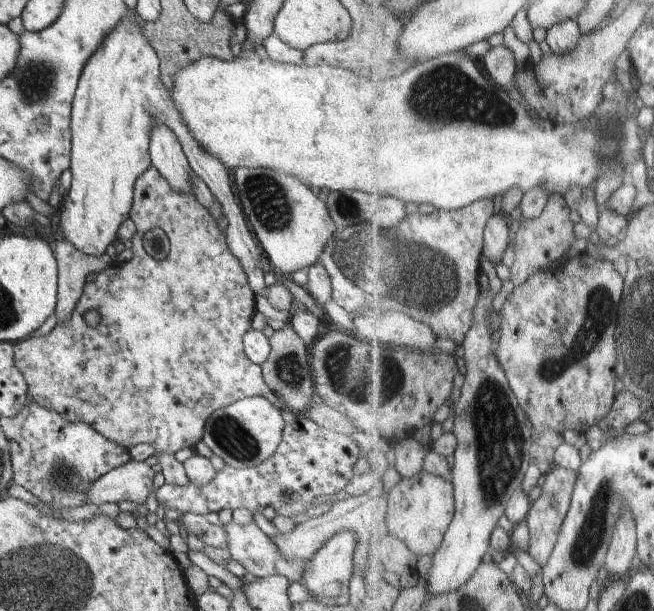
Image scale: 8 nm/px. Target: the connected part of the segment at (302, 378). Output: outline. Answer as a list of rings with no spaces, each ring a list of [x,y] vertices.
[[[290,322],[275,330],[269,338],[271,353],[268,360],[261,364],[261,371],[266,384],[272,390],[274,401],[282,400],[294,414],[305,413],[312,406],[310,396],[314,392],[313,378],[309,365],[309,348],[296,334]]]

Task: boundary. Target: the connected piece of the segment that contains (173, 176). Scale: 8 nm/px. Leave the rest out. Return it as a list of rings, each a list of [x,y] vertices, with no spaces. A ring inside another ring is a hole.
[[[159,123],[152,129],[149,153],[152,166],[169,182],[169,185],[180,195],[192,195],[192,176],[195,172],[190,168],[188,159],[176,139],[176,135],[164,123]]]

